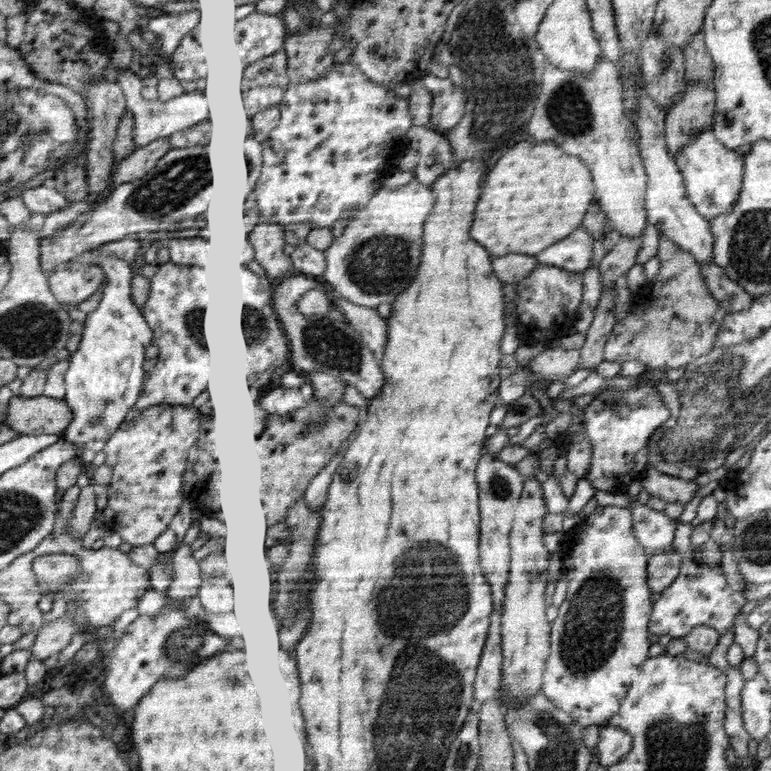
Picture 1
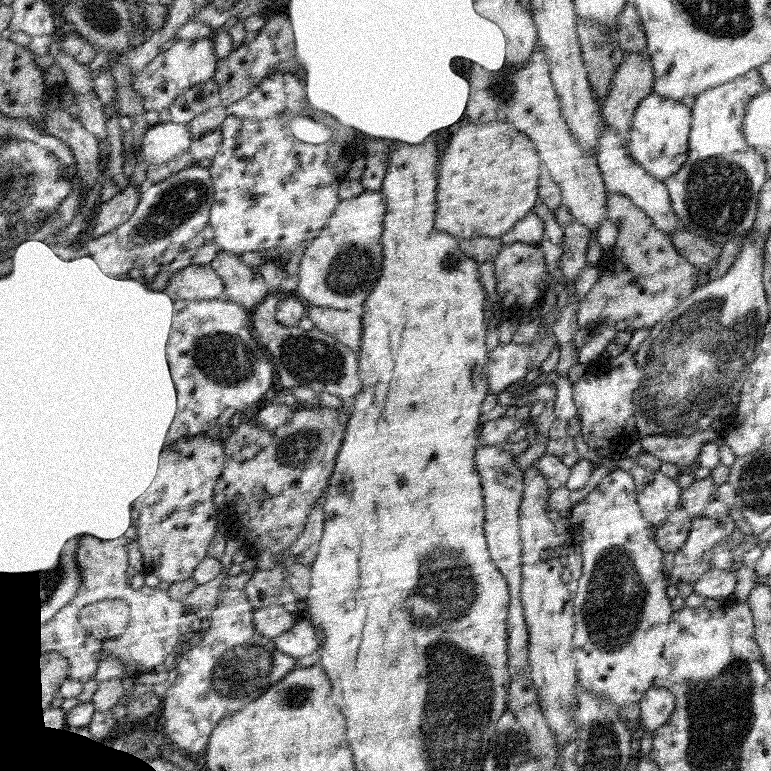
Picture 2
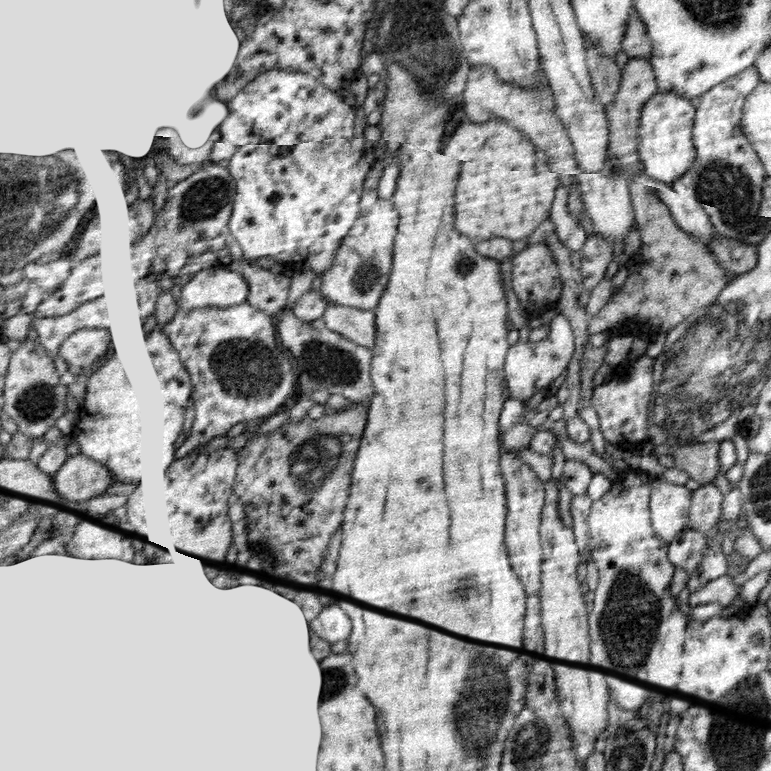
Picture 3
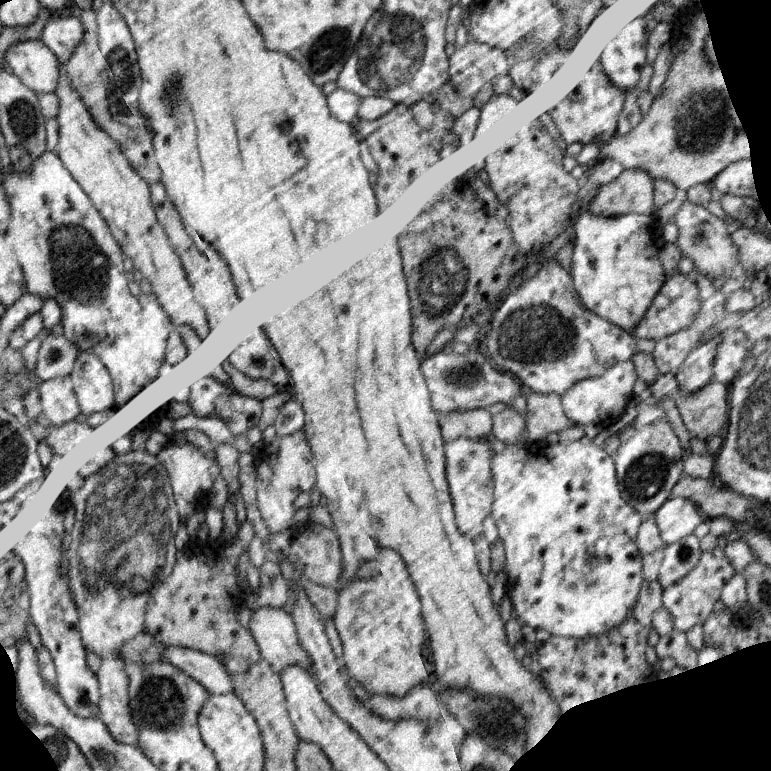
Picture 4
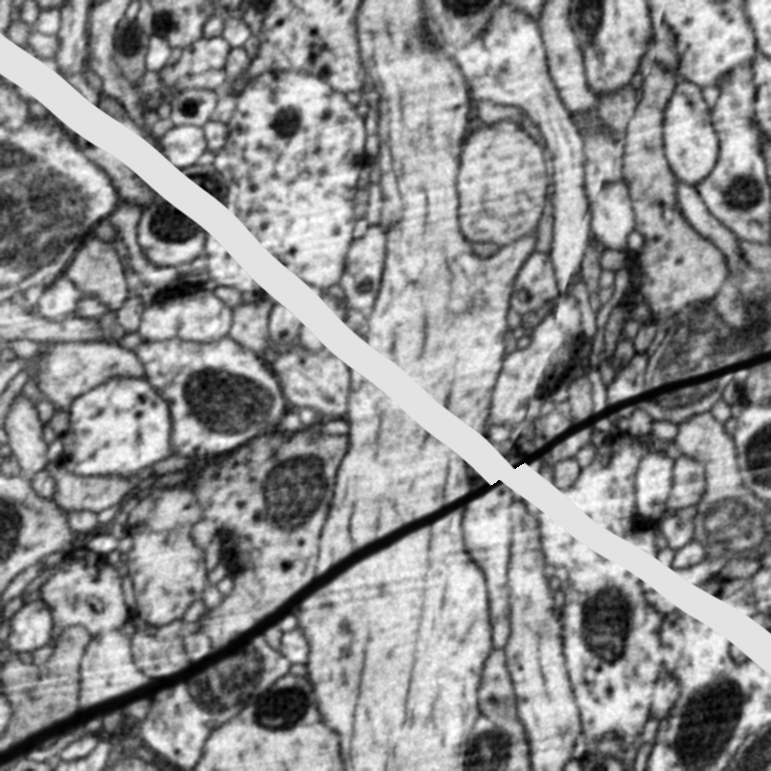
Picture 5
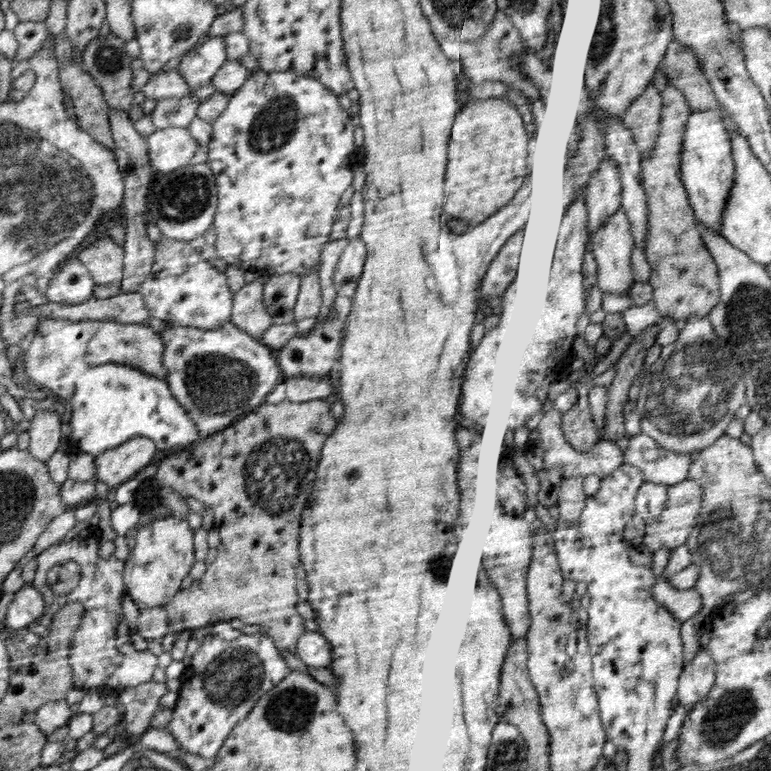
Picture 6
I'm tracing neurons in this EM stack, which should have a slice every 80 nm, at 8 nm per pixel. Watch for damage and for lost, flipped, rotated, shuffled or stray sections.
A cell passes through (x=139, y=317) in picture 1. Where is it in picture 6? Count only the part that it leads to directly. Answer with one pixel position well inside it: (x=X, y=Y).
(x=113, y=404)

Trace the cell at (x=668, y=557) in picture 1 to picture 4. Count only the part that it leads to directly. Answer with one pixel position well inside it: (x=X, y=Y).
(x=56, y=355)

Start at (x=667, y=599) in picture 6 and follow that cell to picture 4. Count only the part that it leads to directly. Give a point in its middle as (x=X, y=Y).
(x=21, y=309)

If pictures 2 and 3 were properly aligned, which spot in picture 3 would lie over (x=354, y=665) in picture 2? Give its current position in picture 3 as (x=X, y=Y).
(x=382, y=652)

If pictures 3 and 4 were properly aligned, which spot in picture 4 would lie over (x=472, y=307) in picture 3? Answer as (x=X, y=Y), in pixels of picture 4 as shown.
(x=355, y=485)

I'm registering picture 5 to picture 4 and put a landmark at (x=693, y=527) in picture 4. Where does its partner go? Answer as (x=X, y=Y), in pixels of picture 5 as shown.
(x=169, y=131)

